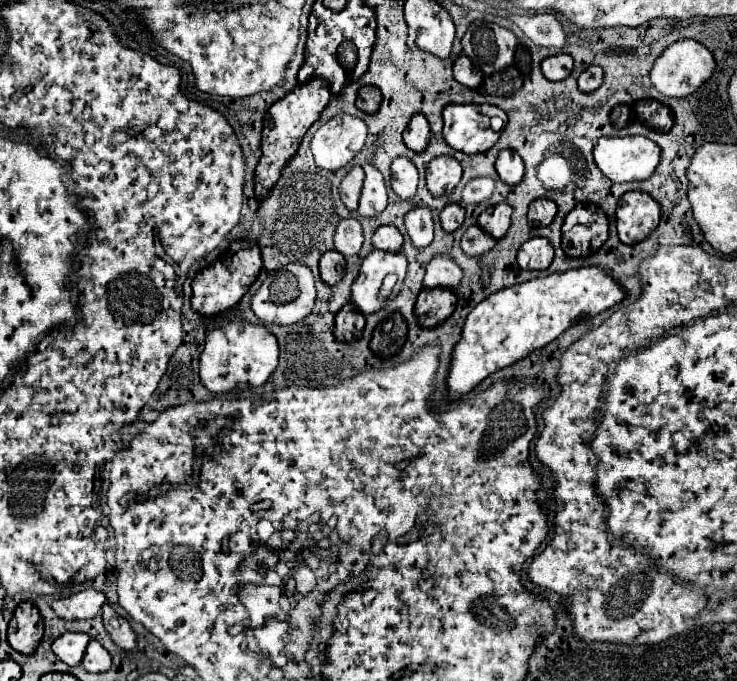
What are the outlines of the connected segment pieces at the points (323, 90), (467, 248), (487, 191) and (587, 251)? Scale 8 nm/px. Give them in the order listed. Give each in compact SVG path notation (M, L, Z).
M312 78L308 84L294 88L290 94L286 94L282 100L272 104L268 110L268 116L264 118L264 130L262 130L262 158L256 166L256 196L258 200L264 200L270 190L280 180L282 168L288 164L288 160L294 158L304 134L308 128L320 118L322 110L330 102L332 94L328 90L328 84L320 78Z
M470 226L460 242L460 248L464 250L464 254L468 256L482 256L488 250L492 250L496 244L496 240L492 240L482 228L478 226Z
M474 178L462 190L462 200L466 204L480 204L486 202L494 192L494 180L490 178Z
M576 204L562 224L562 250L566 256L590 256L608 238L608 218L594 204Z

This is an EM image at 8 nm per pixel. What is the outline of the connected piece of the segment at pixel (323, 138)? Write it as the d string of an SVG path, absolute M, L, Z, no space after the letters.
M340 114L328 120L310 142L316 166L328 172L344 168L364 148L366 134L366 124L356 116Z

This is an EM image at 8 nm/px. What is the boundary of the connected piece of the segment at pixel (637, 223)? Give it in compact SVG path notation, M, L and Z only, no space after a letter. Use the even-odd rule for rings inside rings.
M626 192L616 208L616 218L620 240L624 244L638 244L656 230L660 206L644 192Z

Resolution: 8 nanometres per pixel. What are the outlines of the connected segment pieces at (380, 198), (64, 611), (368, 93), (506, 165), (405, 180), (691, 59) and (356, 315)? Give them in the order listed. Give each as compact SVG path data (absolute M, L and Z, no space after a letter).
M366 164L364 172L366 172L366 178L364 178L358 214L364 216L364 218L372 218L372 216L378 216L386 210L386 204L388 204L386 186L384 186L382 174L374 166Z
M90 588L66 598L54 600L52 610L58 618L64 618L64 620L86 620L86 618L94 618L100 612L104 600L106 598L102 592Z
M366 86L358 92L358 100L356 100L356 106L362 110L362 112L370 112L370 114L376 114L378 106L382 104L382 94L378 88L374 86Z
M502 150L496 160L496 172L508 186L516 186L524 178L524 162L514 150Z
M396 158L392 162L392 190L402 198L410 200L416 196L418 186L418 172L408 158Z
M678 40L672 46L668 46L662 56L654 62L654 68L650 70L650 80L658 92L670 98L686 98L688 94L694 94L704 82L708 82L708 76L712 76L716 70L716 62L712 52L702 46L696 40Z
M346 304L338 314L336 314L336 326L334 326L334 336L338 342L354 342L362 338L364 330L364 316L352 306Z

